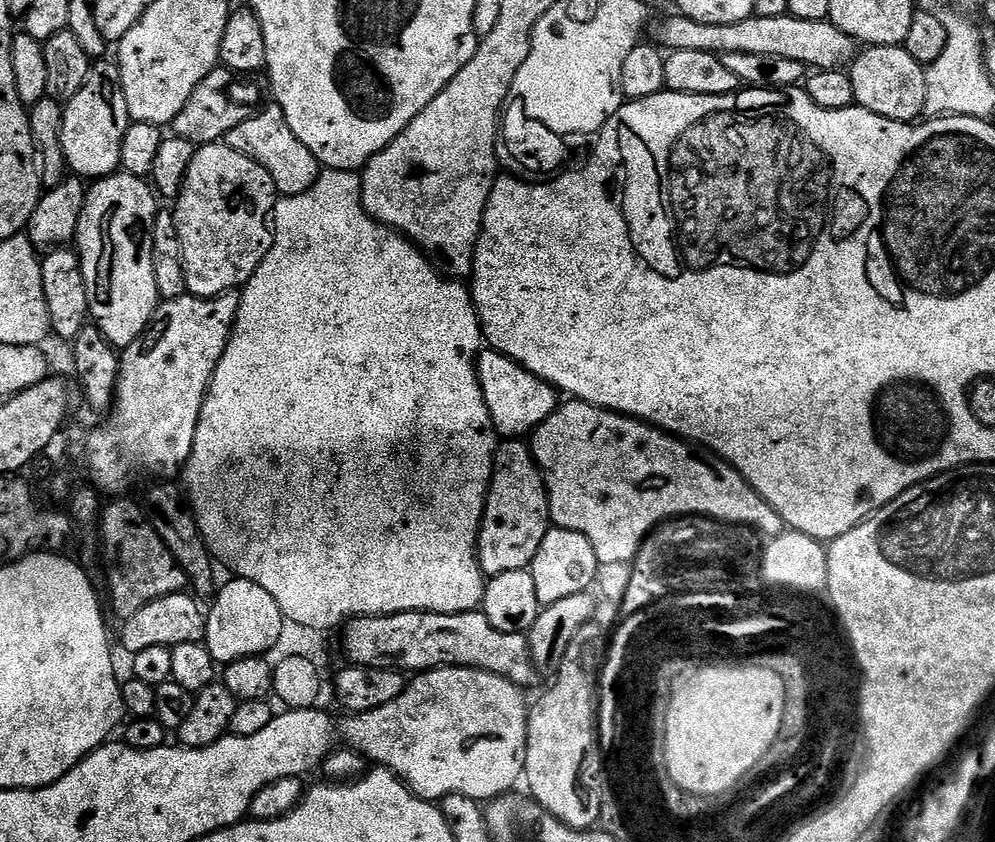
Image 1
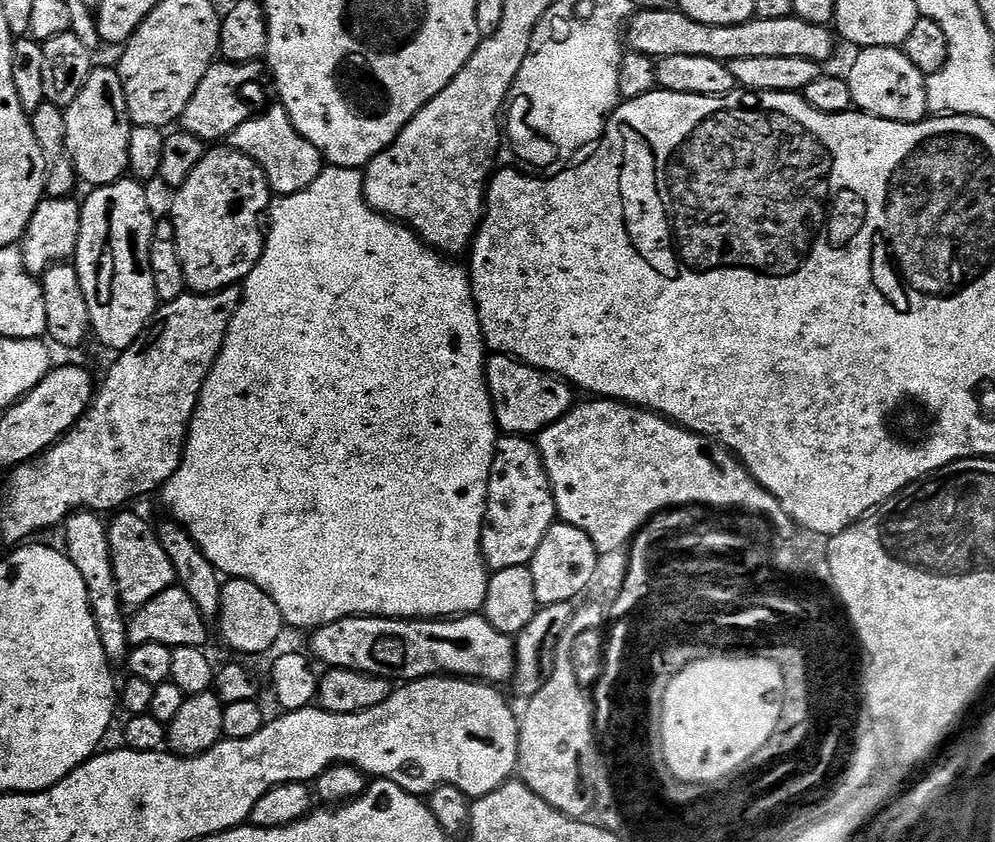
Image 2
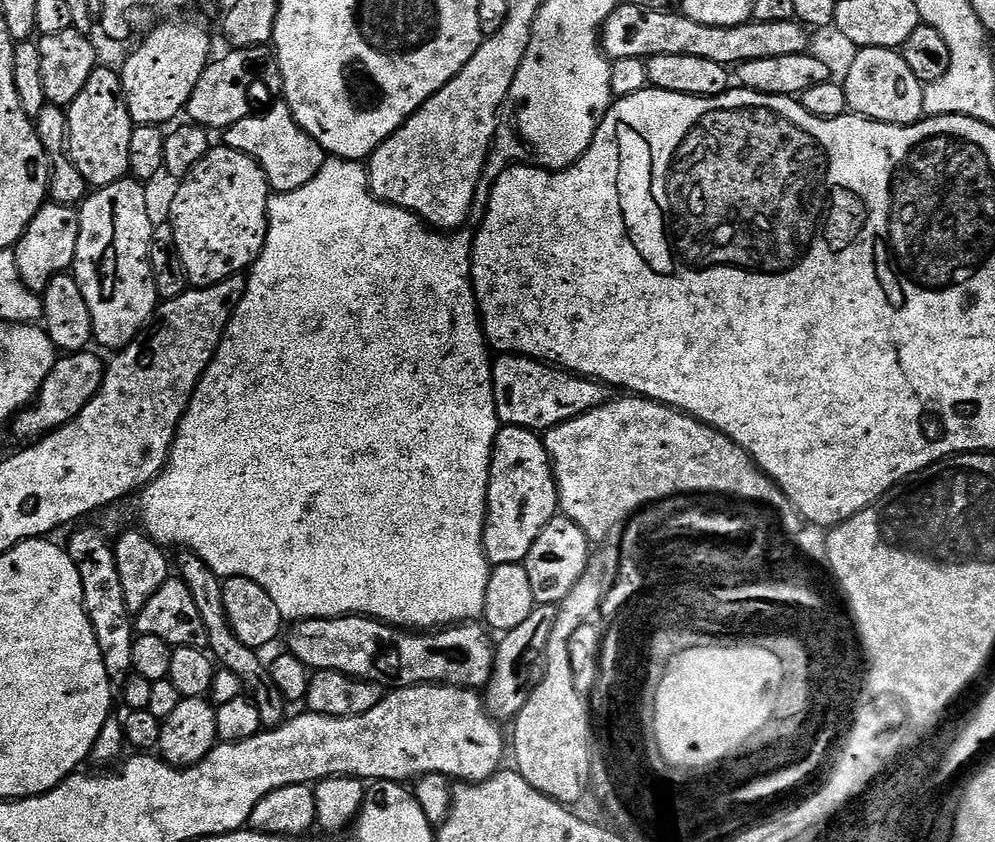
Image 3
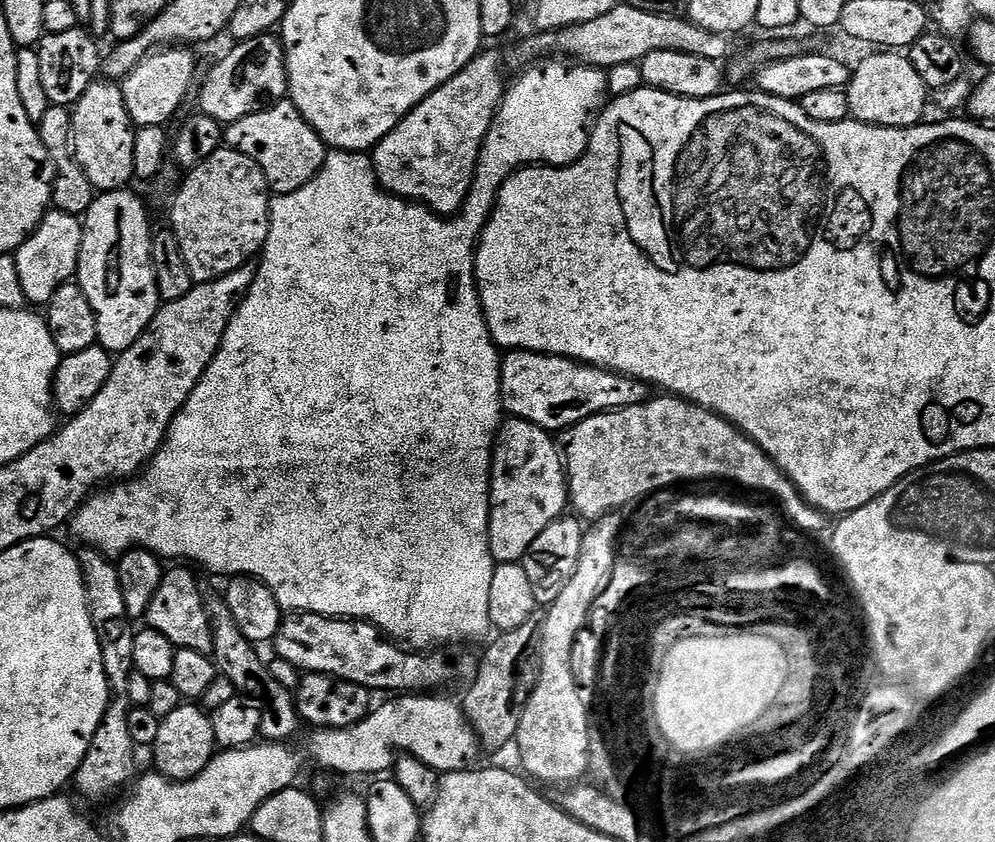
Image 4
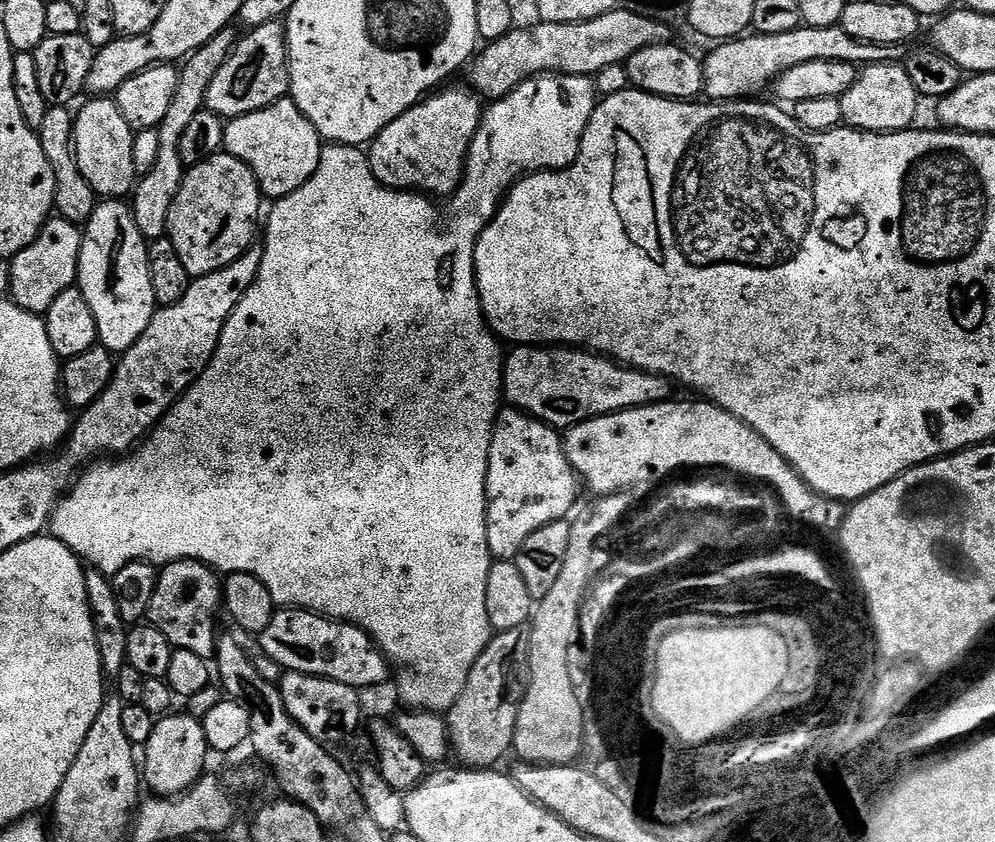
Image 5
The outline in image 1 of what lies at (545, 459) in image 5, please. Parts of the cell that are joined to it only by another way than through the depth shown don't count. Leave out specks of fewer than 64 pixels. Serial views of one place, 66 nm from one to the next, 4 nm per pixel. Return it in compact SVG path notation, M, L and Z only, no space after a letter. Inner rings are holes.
M508 438L497 447L496 456L492 459L492 481L488 483L488 497L484 499L484 517L480 520L480 536L476 540L476 557L480 559L480 568L485 577L506 574L510 570L525 570L531 565L534 554L538 554L538 546L542 546L542 538L548 533L550 517L548 514L548 489L544 486L544 478L536 460L532 457L529 445L516 438Z

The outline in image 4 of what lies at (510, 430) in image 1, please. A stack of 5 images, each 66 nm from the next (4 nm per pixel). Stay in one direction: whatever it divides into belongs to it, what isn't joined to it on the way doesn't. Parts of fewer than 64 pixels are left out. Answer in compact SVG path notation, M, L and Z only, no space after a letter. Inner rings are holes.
M509 351L500 361L500 407L509 417L537 424L556 434L600 412L638 406L649 399L649 385L641 380L582 364L565 356Z

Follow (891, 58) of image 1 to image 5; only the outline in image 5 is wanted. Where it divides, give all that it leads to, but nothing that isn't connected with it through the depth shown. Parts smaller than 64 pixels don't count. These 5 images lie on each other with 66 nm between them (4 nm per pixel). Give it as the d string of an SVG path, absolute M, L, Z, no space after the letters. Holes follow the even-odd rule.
M903 63L870 64L859 69L856 83L839 98L844 124L859 132L902 132L913 127L922 97Z

